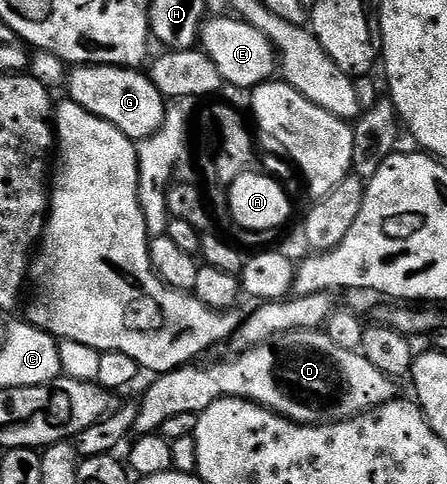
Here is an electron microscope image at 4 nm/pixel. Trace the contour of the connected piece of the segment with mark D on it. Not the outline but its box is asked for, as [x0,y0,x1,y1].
[136,330,395,434]

